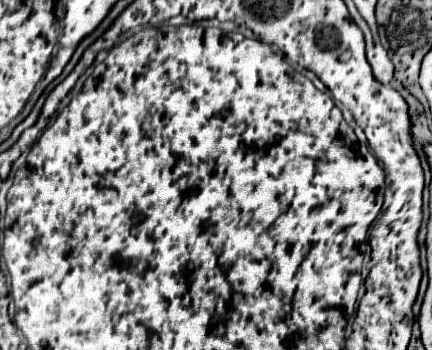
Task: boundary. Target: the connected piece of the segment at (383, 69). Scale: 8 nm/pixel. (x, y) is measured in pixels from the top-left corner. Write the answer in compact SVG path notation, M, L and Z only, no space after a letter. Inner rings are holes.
M375 46L374 51L375 52L367 52L369 62L371 62L371 68L373 68L373 74L379 74L379 76L375 76L375 78L381 80L383 84L389 84L391 78L393 78L393 64L391 64L391 60L389 60L389 56L387 56L384 47ZM377 55L383 55L383 60L377 58Z

